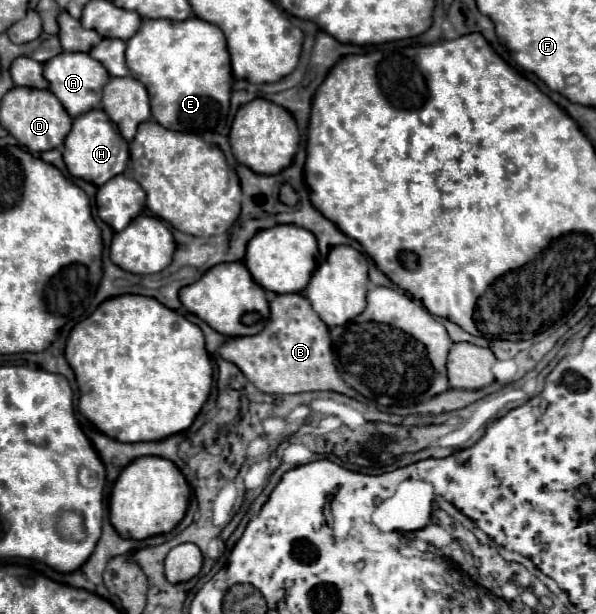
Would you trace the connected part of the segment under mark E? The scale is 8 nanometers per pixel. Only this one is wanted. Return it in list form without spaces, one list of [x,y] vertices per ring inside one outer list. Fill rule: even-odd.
[[[197,17],[185,21],[145,19],[141,29],[127,41],[125,59],[131,75],[147,87],[151,115],[159,125],[197,135],[223,129],[233,75],[227,43],[217,25]]]

